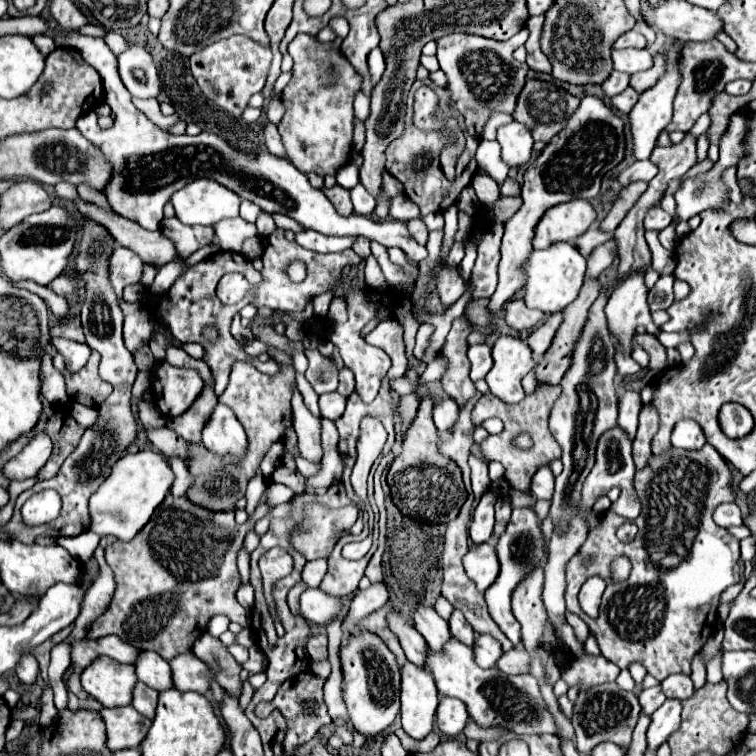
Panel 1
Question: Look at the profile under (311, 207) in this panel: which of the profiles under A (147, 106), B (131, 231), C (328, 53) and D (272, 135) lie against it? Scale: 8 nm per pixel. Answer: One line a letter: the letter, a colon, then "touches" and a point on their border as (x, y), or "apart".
A: touches (146, 116)
B: touches (133, 221)
C: touches (296, 167)
D: touches (276, 155)

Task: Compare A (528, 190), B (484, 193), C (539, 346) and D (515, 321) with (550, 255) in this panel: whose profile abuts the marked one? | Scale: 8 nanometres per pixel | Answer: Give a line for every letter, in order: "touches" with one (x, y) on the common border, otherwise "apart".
A: touches (522, 269)
B: apart
C: touches (553, 312)
D: touches (533, 308)

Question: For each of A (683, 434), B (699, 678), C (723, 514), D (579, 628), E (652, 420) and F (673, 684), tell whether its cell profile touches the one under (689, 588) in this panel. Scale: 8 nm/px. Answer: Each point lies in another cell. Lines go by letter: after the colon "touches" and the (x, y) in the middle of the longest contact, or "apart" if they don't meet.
A: touches (686, 449)
B: touches (691, 662)
C: touches (715, 510)
D: touches (581, 619)
E: touches (646, 463)
F: touches (675, 673)

